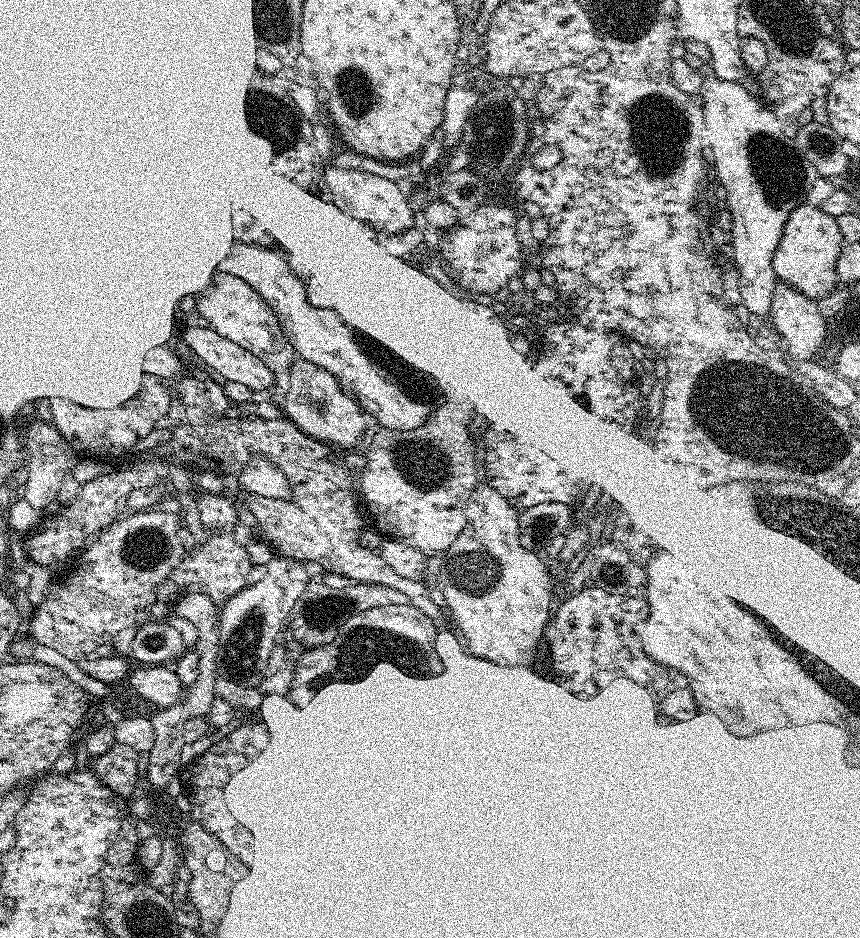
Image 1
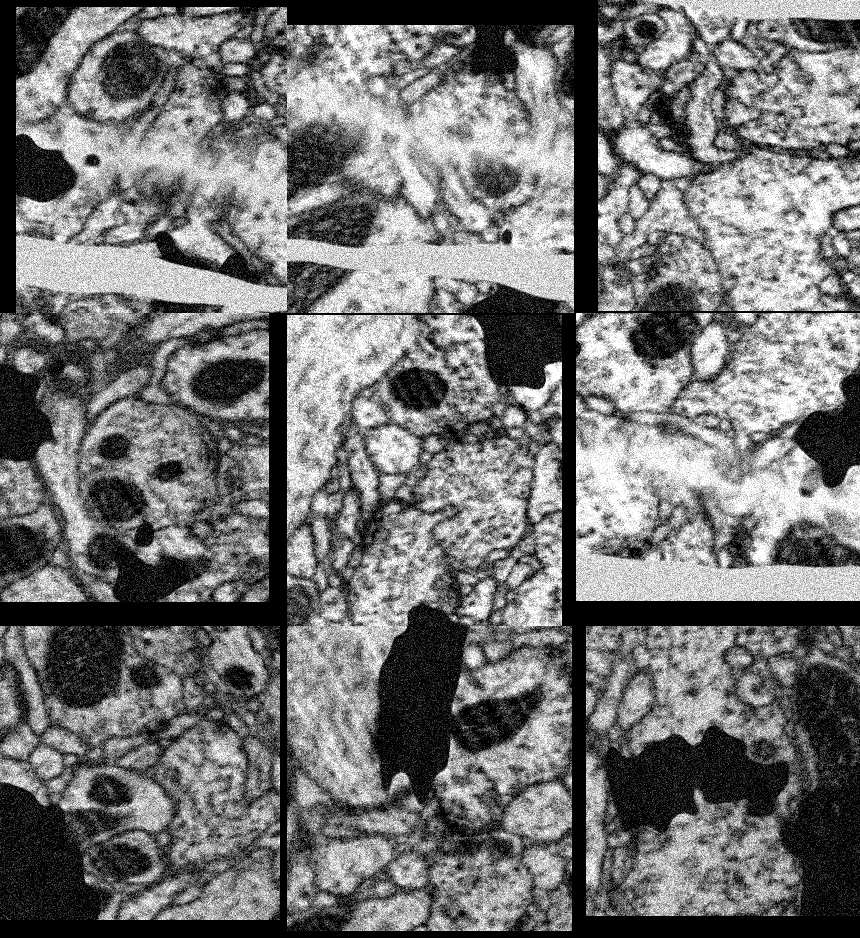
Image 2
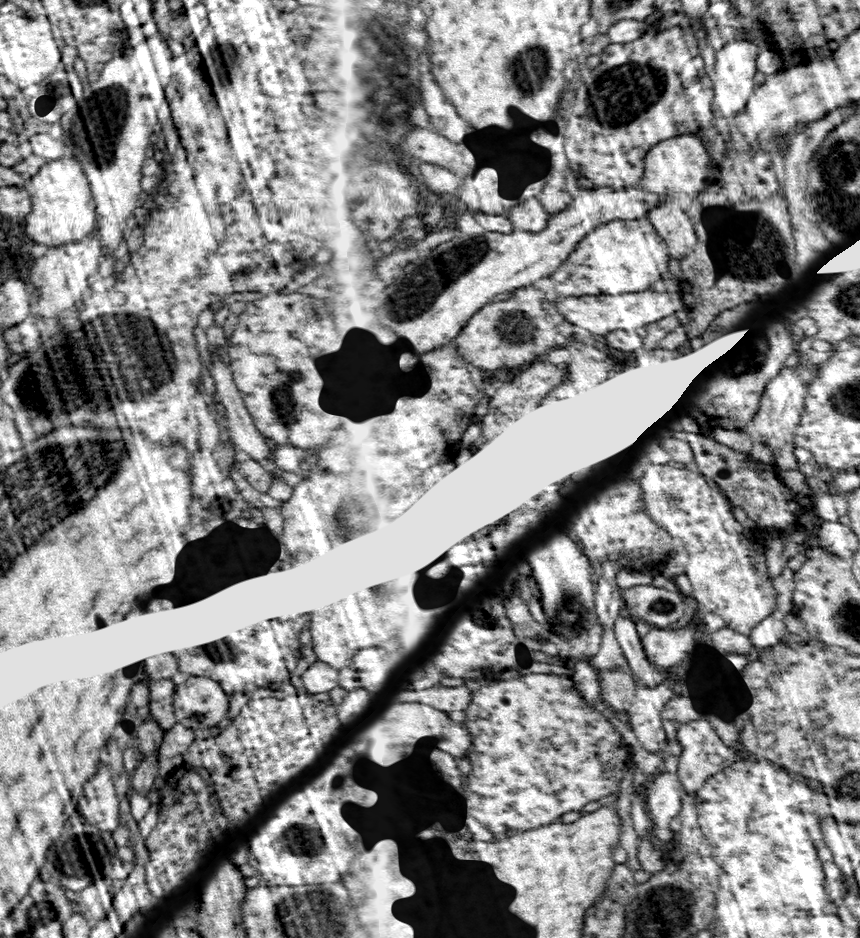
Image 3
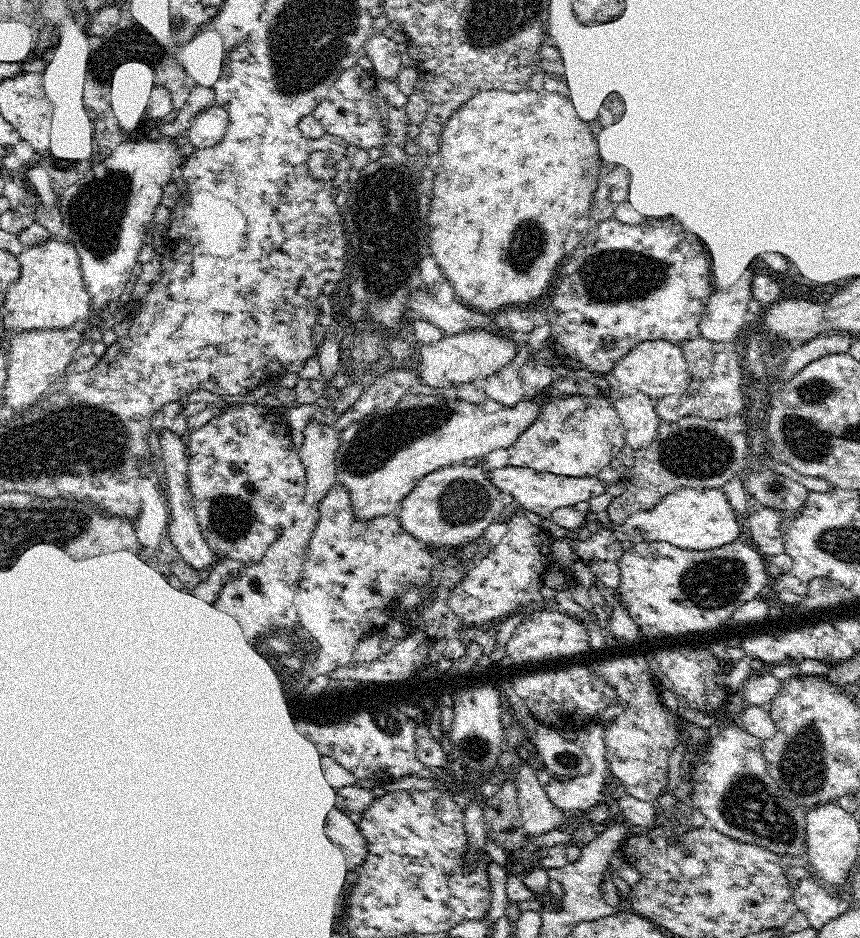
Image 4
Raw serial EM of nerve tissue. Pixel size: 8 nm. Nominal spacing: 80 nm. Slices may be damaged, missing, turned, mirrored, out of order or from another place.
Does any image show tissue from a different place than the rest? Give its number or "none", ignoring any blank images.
none

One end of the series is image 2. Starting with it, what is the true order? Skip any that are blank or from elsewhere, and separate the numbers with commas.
2, 4, 3, 1

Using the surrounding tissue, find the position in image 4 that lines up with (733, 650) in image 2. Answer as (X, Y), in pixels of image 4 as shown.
(310, 121)

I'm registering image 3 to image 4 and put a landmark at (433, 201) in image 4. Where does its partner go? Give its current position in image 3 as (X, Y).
(424, 46)

